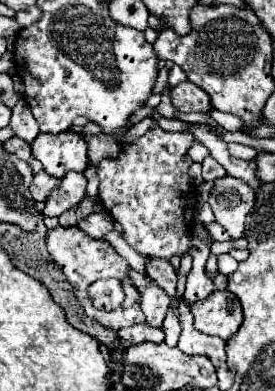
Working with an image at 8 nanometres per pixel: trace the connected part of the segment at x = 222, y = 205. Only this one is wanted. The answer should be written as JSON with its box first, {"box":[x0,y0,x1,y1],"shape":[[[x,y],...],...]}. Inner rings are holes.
{"box":[209,176,255,238],"shape":[[[225,176],[215,180],[209,204],[213,208],[215,220],[221,226],[225,226],[225,230],[233,238],[241,238],[245,216],[251,212],[255,204],[255,190],[243,180]]]}

